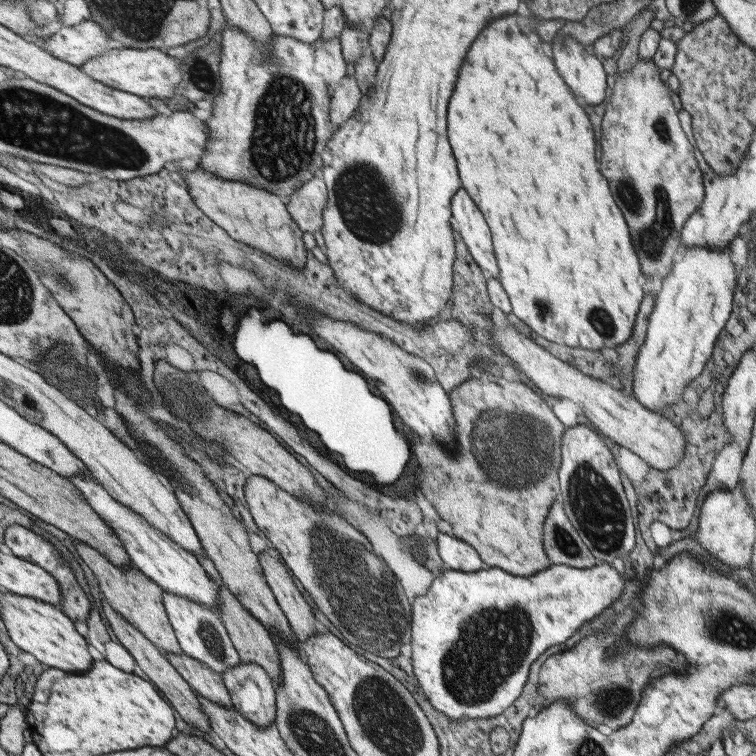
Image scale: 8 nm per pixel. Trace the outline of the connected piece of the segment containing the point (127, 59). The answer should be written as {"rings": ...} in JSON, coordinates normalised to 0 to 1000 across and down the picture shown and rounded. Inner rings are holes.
{"rings":[[[176,63],[149,65],[128,77],[119,77],[110,87],[110,95],[128,108],[147,116],[160,118],[181,127],[194,127],[206,134],[210,130],[229,130],[235,114],[242,110],[242,98],[237,95],[239,79],[216,71],[213,66],[187,66]]]}

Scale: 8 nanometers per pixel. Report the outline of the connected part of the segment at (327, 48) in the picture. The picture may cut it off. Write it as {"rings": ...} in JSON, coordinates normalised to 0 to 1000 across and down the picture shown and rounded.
{"rings":[[[427,46],[413,58],[415,63],[414,87],[417,95],[425,98],[435,114],[448,111],[448,107],[458,101],[459,90],[452,75],[450,56],[447,52],[427,52]]]}

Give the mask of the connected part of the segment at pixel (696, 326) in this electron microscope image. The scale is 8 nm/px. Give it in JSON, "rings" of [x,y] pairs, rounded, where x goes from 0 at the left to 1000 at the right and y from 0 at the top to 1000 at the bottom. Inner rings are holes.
{"rings":[[[964,323],[947,331],[931,325],[899,328],[897,345],[890,348],[889,360],[876,368],[874,382],[864,392],[865,403],[857,418],[854,443],[841,468],[836,505],[831,509],[835,524],[861,545],[873,546],[892,536],[903,521],[902,513],[923,499],[939,475],[943,456],[967,413],[972,361]]]}

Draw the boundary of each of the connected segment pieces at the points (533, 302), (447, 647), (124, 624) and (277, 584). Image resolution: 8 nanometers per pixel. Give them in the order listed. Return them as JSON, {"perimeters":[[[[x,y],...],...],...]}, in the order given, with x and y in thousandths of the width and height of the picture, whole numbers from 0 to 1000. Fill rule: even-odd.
{"perimeters":[[[[668,21],[663,26],[655,26],[652,32],[647,32],[647,37],[642,37],[642,42],[636,42],[636,53],[631,53],[631,58],[620,63],[620,79],[615,79],[615,90],[610,90],[610,106],[604,106],[604,122],[599,122],[599,138],[594,138],[594,185],[599,185],[599,201],[604,201],[604,222],[610,222],[610,238],[615,238],[615,251],[620,262],[628,267],[628,272],[636,278],[649,304],[652,333],[663,365],[659,373],[675,397],[679,418],[721,450],[755,460],[792,464],[795,460],[824,455],[835,444],[835,437],[840,437],[837,426],[841,426],[843,405],[847,405],[848,394],[852,394],[848,378],[843,378],[848,360],[840,331],[835,328],[824,283],[819,280],[806,257],[803,238],[790,225],[787,180],[782,172],[782,161],[774,153],[774,148],[769,151],[769,143],[763,140],[758,124],[739,103],[733,79],[721,74],[716,58],[718,56],[708,42],[708,25],[702,21],[694,24],[694,32],[689,32],[684,21]]],[[[802,745],[774,753],[750,750],[742,746],[728,747],[721,751],[721,755],[709,757],[698,763],[679,762],[661,754],[660,750],[647,750],[646,754],[635,753],[619,758],[589,753],[587,757],[581,758],[578,763],[571,766],[565,783],[557,788],[550,788],[545,799],[545,847],[542,853],[545,886],[570,934],[589,947],[602,950],[602,952],[607,952],[610,947],[642,950],[663,944],[689,918],[692,906],[697,899],[694,892],[700,889],[702,876],[728,854],[742,852],[758,841],[772,823],[792,815],[824,783],[827,765],[806,747]]],[[[139,791],[134,794],[140,817],[151,839],[159,847],[159,851],[179,869],[184,881],[197,894],[208,910],[213,915],[218,915],[218,921],[224,923],[224,929],[234,937],[237,948],[245,951],[254,962],[258,962],[266,968],[274,968],[278,964],[275,948],[271,947],[269,938],[265,935],[265,927],[253,914],[253,906],[249,899],[228,880],[221,866],[212,860],[194,841],[192,841],[176,824],[172,824],[155,806],[148,803],[148,799]]],[[[353,728],[345,729],[344,743],[353,771],[364,786],[366,799],[376,808],[393,849],[406,848],[411,839],[417,839],[417,833],[425,831],[417,831],[417,817],[406,796],[398,791],[398,783],[390,778],[380,750],[374,749],[366,738],[356,735]]]]}

